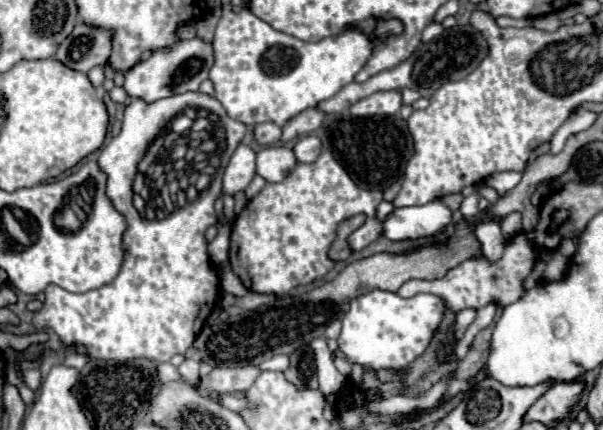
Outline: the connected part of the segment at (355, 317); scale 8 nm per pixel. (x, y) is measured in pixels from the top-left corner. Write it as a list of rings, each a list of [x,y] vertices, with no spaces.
[[[370,290],[352,300],[348,314],[342,318],[342,334],[338,346],[350,362],[358,362],[374,370],[400,370],[410,366],[424,354],[434,338],[444,316],[444,302],[432,294],[416,294],[400,300],[398,294],[384,290]]]

